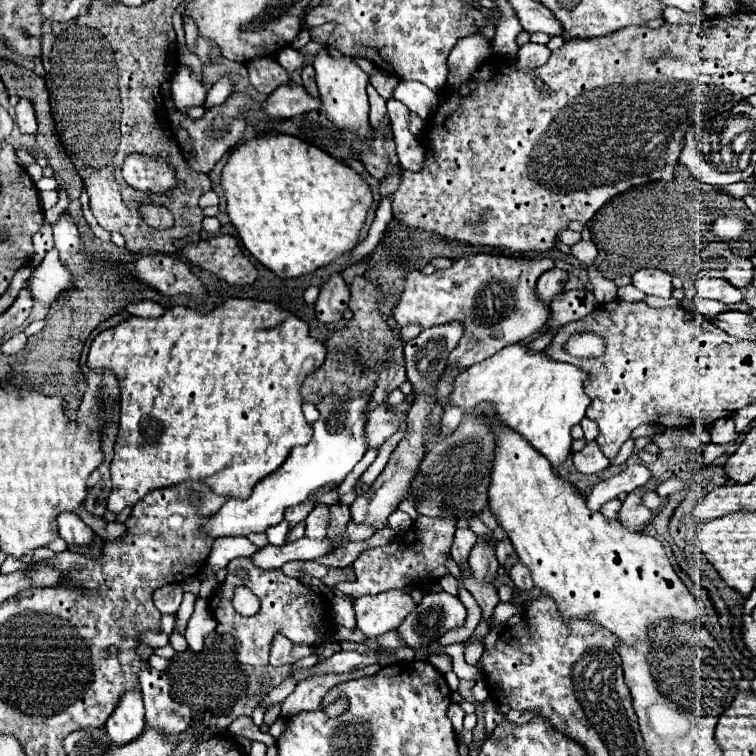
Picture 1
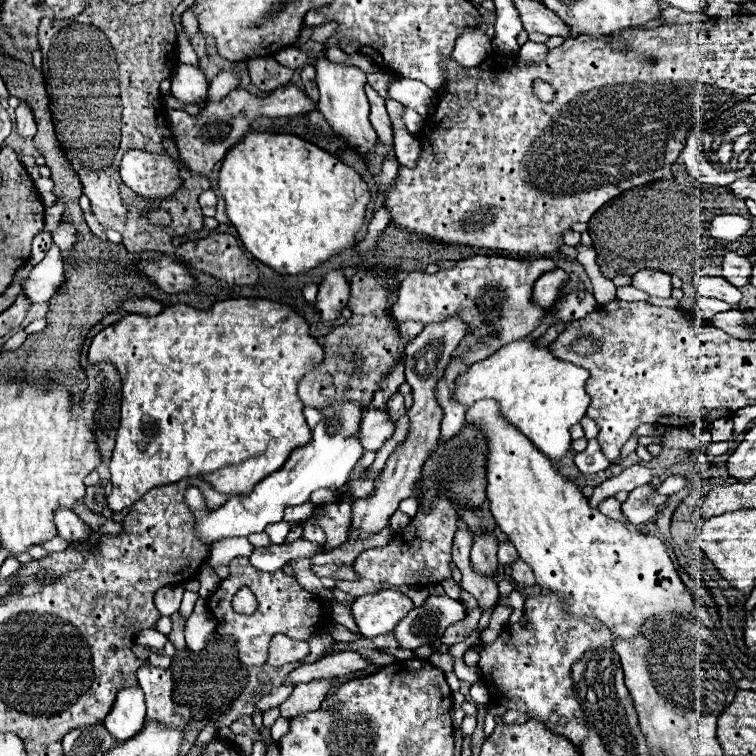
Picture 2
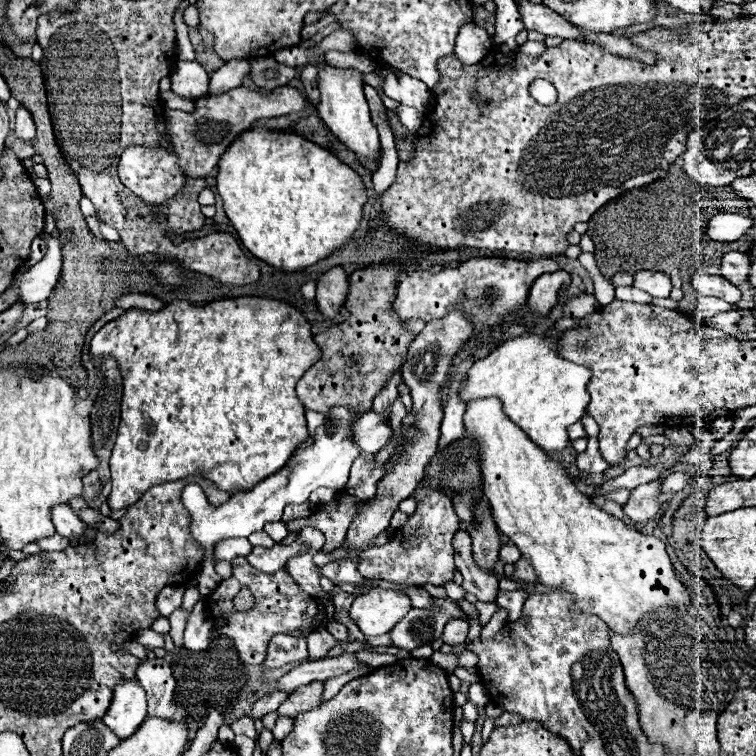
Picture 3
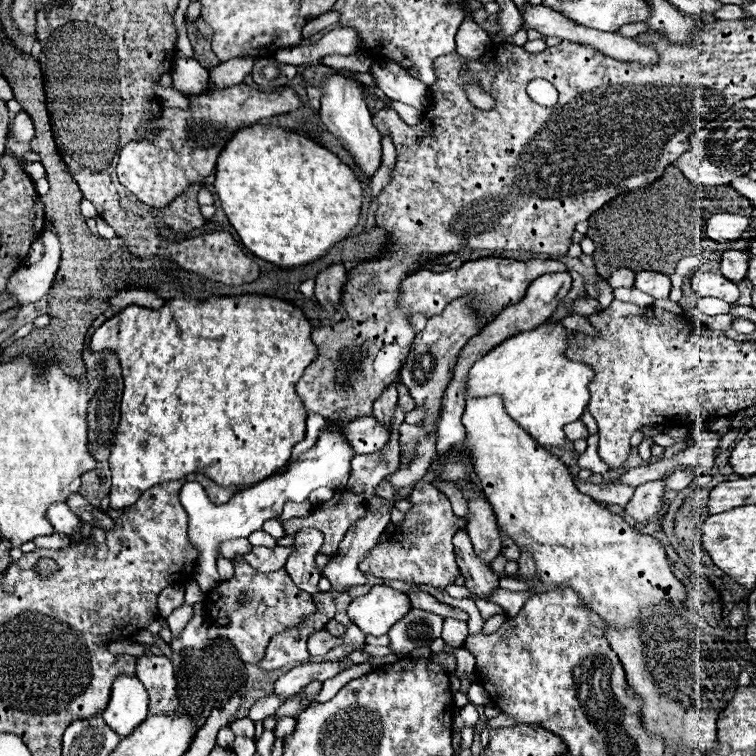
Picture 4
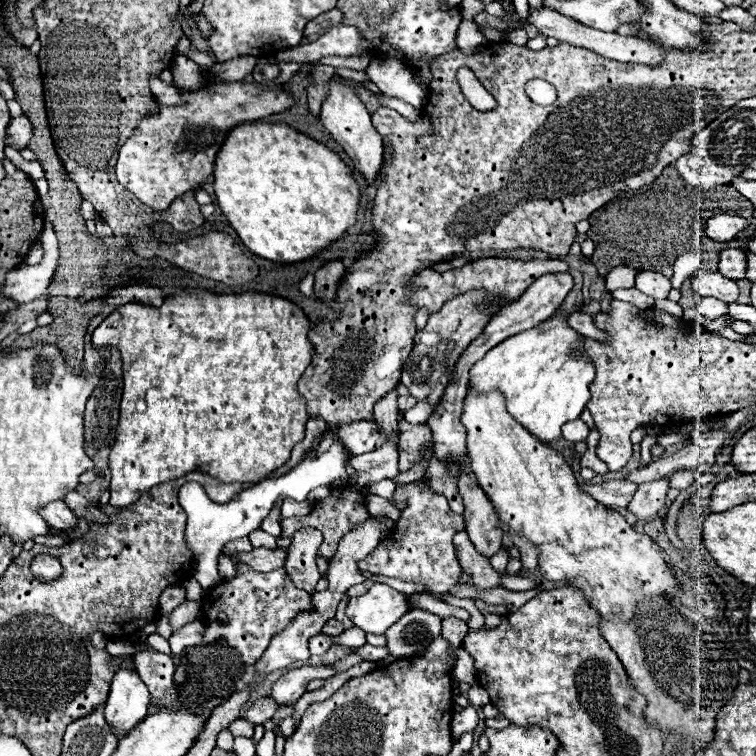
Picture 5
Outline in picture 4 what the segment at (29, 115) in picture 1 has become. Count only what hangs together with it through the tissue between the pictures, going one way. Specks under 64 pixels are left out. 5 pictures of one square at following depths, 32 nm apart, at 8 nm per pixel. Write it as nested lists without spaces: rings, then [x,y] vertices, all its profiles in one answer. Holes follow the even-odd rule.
[[[20,112],[14,118],[12,128],[10,128],[10,136],[14,142],[30,142],[34,138],[34,126],[32,126],[32,120],[28,114]]]

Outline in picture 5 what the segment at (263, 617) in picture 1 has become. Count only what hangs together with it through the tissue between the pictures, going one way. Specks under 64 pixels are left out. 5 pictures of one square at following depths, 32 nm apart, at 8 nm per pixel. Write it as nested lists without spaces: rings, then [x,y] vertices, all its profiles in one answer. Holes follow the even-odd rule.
[[[236,566],[236,572],[236,578],[232,578],[230,582],[222,582],[206,592],[218,596],[208,596],[204,600],[204,608],[210,610],[202,642],[212,644],[216,640],[224,640],[228,646],[240,648],[240,658],[244,664],[256,664],[256,660],[268,648],[270,638],[284,630],[284,626],[288,626],[288,622],[292,622],[296,614],[310,610],[312,600],[308,592],[296,590],[296,586],[292,586],[292,580],[288,578],[284,568],[262,573],[248,570],[248,566]]]

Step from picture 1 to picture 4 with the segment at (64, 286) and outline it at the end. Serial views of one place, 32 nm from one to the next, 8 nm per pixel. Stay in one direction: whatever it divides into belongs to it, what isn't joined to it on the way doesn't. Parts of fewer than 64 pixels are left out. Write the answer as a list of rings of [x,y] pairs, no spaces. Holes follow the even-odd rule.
[[[50,226],[44,228],[42,240],[50,240],[50,244],[44,246],[46,252],[44,252],[42,260],[34,266],[22,266],[22,268],[14,270],[8,278],[6,292],[12,294],[20,304],[42,300],[48,294],[48,290],[54,282],[54,276],[58,272],[60,242],[58,242],[56,234],[50,230]]]

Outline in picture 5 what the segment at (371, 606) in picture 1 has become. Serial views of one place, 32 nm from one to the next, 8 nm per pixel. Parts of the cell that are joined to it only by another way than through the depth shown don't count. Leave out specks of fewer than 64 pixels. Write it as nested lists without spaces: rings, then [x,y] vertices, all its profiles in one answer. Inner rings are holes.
[[[380,582],[374,584],[366,594],[350,598],[346,604],[346,616],[366,634],[384,634],[406,612],[406,594]]]

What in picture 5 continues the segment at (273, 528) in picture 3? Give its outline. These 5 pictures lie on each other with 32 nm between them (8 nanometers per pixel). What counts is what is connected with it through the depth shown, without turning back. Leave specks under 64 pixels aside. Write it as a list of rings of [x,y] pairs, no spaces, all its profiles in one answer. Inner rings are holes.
[[[274,508],[270,514],[268,514],[268,518],[262,522],[262,526],[260,526],[264,532],[268,532],[268,534],[272,534],[272,536],[280,536],[280,510],[278,508]]]

